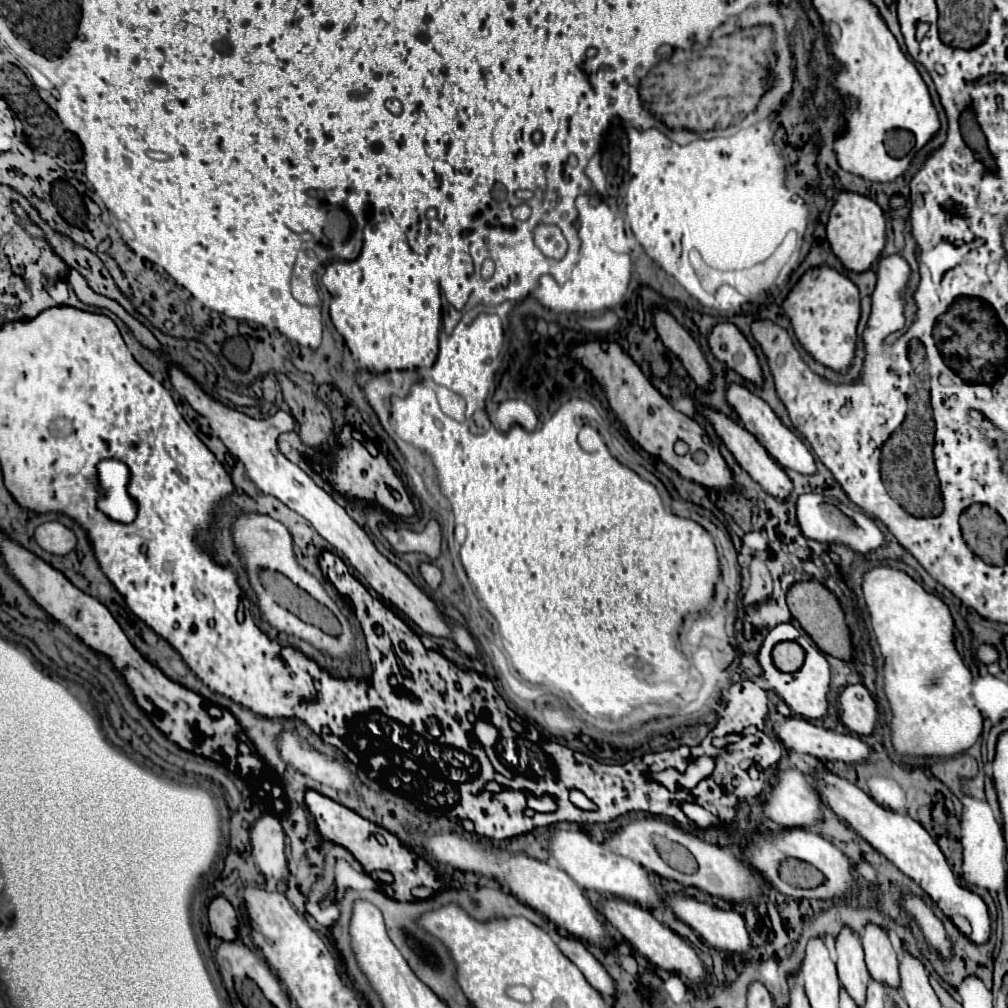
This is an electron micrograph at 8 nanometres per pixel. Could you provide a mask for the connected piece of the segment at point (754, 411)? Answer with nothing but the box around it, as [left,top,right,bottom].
[726,383,816,475]

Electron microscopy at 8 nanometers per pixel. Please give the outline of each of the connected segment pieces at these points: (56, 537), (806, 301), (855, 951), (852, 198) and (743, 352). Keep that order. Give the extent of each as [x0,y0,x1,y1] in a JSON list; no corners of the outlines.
[[34,521,76,555],[782,265,860,371],[836,925,870,1007],[826,191,886,271],[708,323,762,383]]

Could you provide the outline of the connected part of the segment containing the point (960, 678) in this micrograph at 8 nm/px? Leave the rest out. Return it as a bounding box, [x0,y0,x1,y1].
[862,565,982,757]

